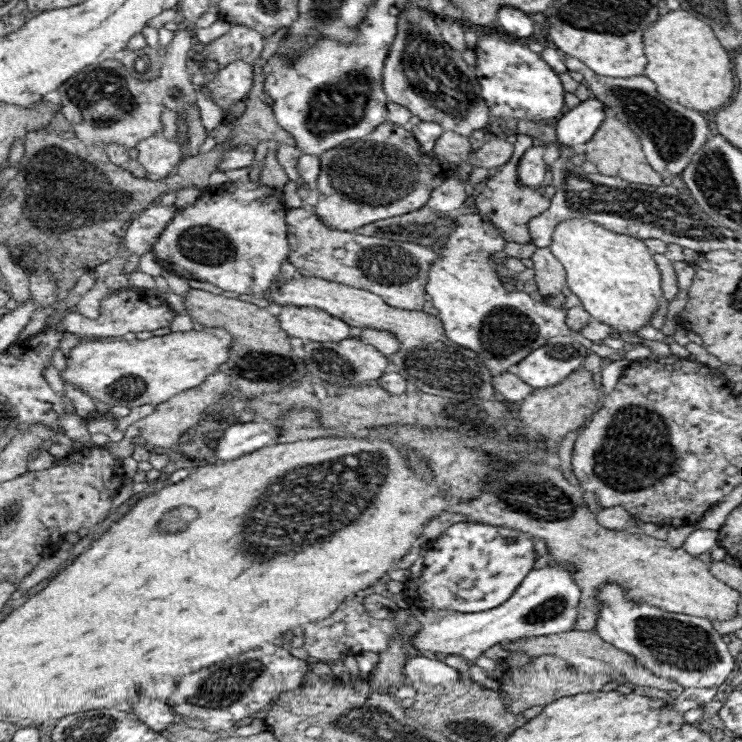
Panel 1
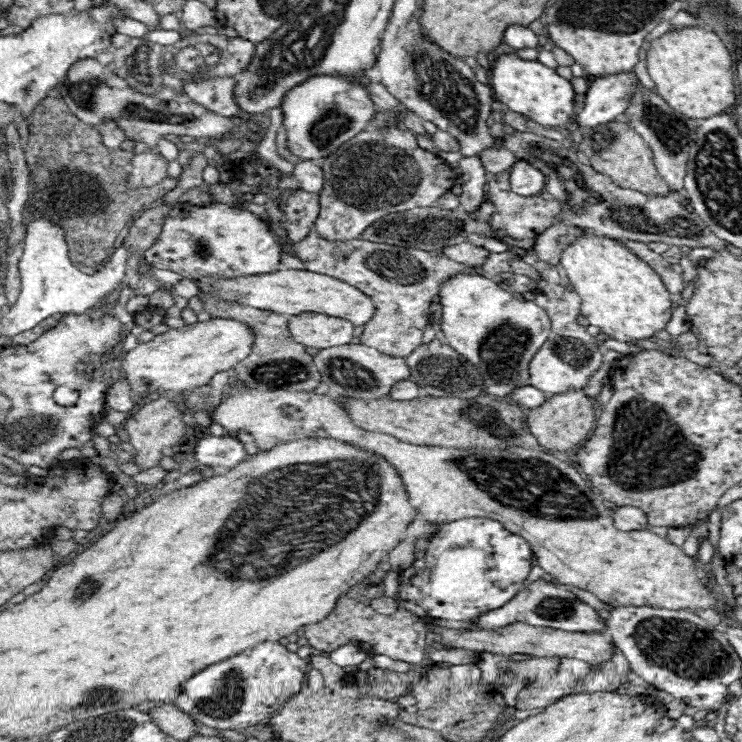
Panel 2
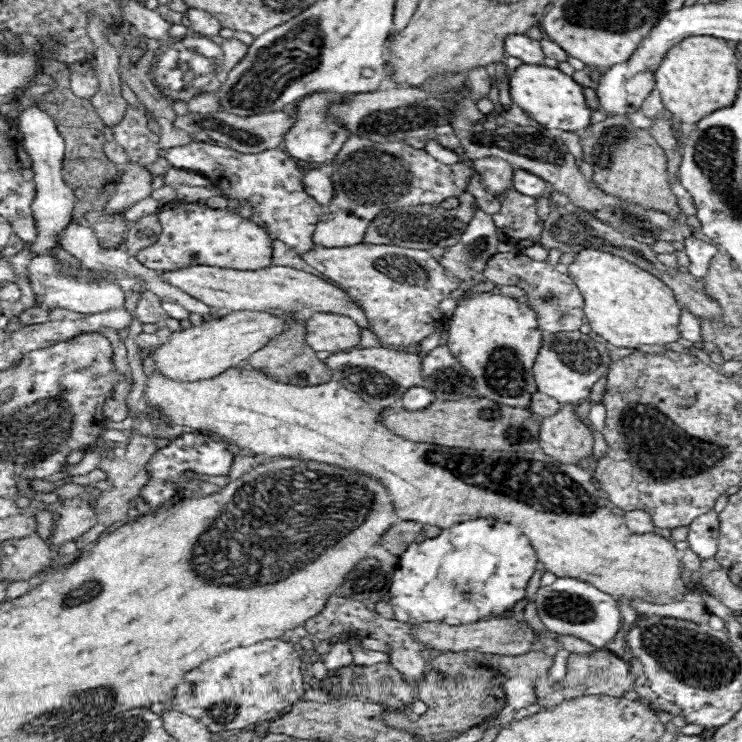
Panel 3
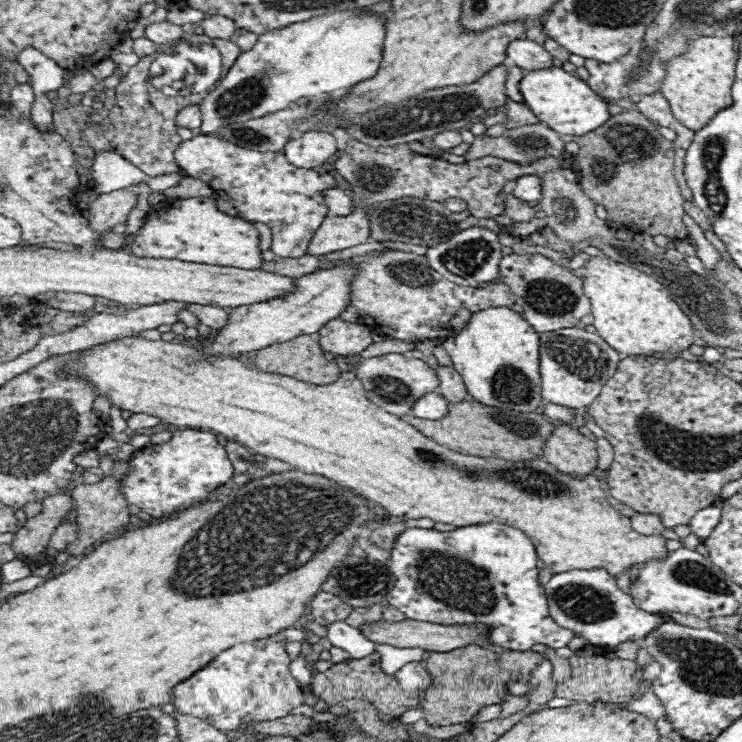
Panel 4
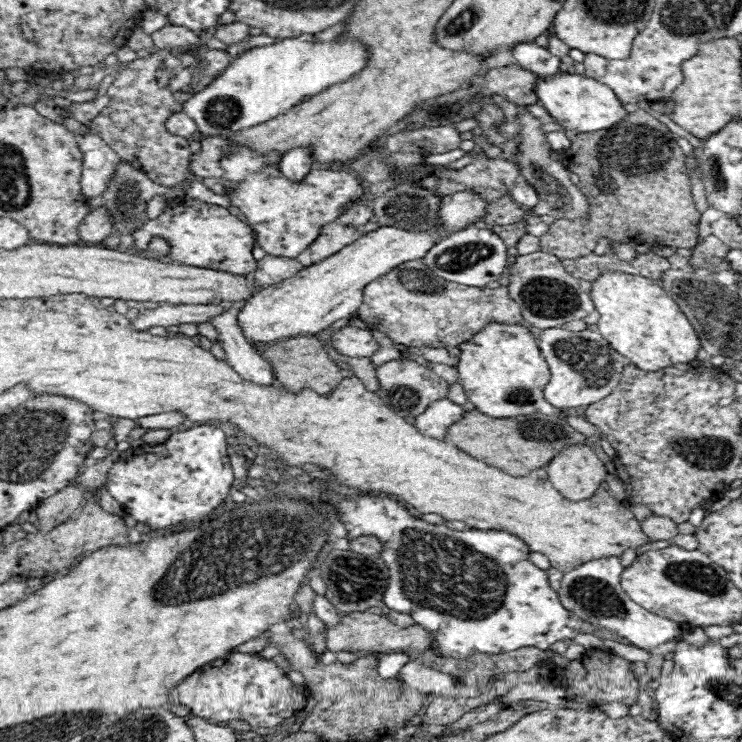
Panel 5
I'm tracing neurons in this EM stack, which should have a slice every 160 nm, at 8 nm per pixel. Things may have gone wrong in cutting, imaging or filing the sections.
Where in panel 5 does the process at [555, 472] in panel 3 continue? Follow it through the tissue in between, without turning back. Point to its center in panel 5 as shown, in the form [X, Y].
[61, 345]

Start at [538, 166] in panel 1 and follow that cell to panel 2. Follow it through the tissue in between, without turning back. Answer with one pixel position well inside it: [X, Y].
[524, 179]

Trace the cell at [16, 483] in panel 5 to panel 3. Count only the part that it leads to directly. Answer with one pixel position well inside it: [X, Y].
[59, 393]

